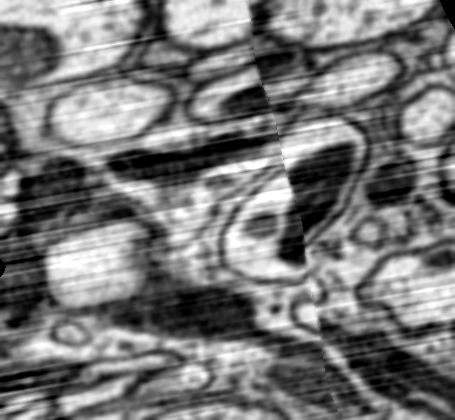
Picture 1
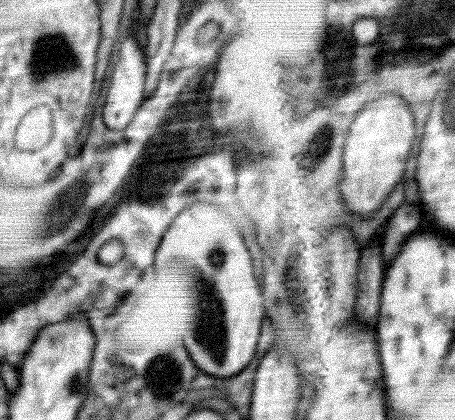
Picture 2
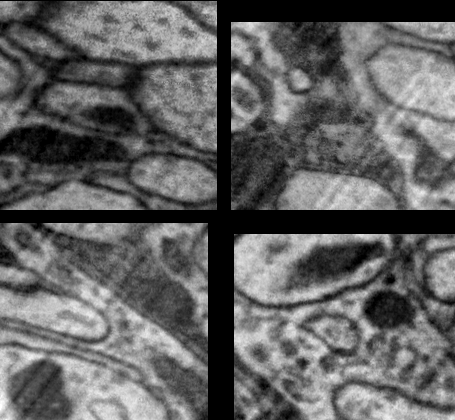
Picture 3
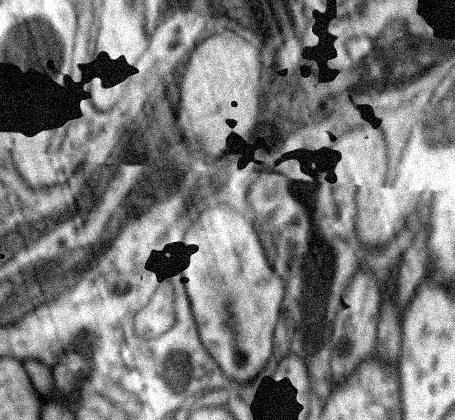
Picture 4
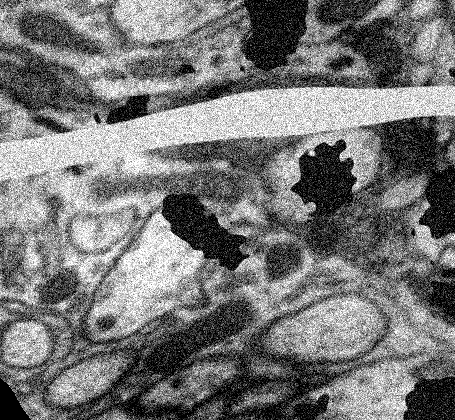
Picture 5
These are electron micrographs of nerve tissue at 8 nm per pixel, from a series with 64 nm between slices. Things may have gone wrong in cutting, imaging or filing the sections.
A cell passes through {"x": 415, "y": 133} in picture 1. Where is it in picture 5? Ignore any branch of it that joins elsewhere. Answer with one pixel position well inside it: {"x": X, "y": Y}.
{"x": 27, "y": 344}

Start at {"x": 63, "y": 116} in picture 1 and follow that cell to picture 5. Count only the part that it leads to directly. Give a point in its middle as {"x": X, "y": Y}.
{"x": 341, "y": 329}

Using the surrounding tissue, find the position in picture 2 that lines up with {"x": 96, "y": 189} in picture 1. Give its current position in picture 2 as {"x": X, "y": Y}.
{"x": 316, "y": 96}

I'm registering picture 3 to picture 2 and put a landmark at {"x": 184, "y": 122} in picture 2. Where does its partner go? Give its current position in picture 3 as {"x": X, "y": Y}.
{"x": 108, "y": 264}

